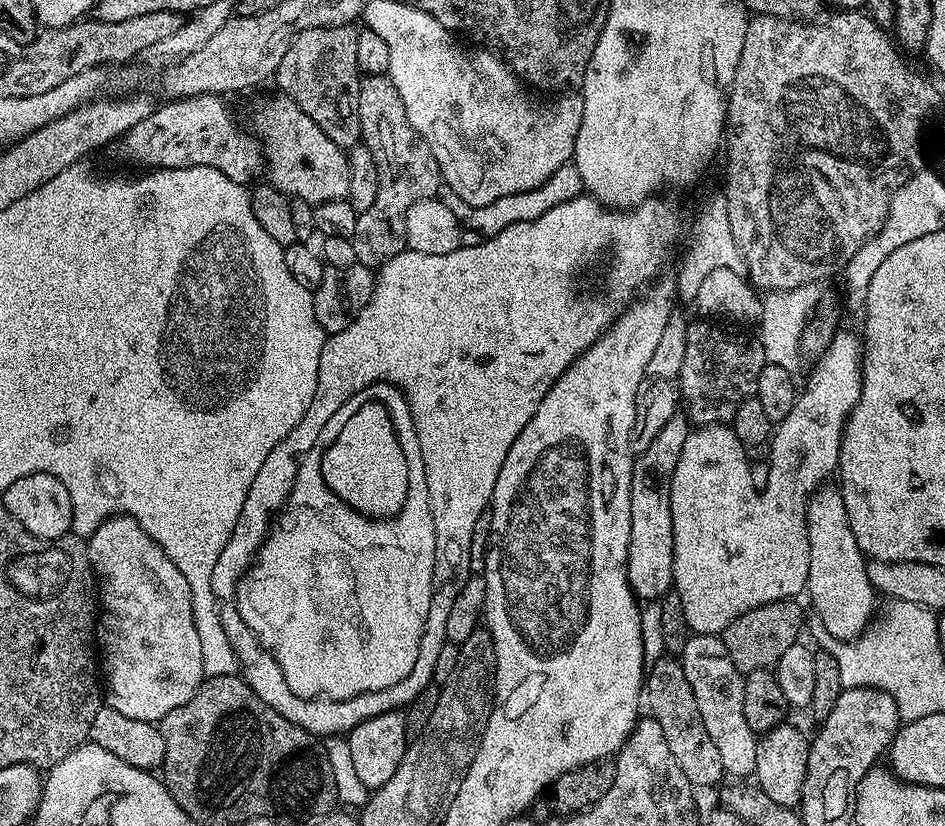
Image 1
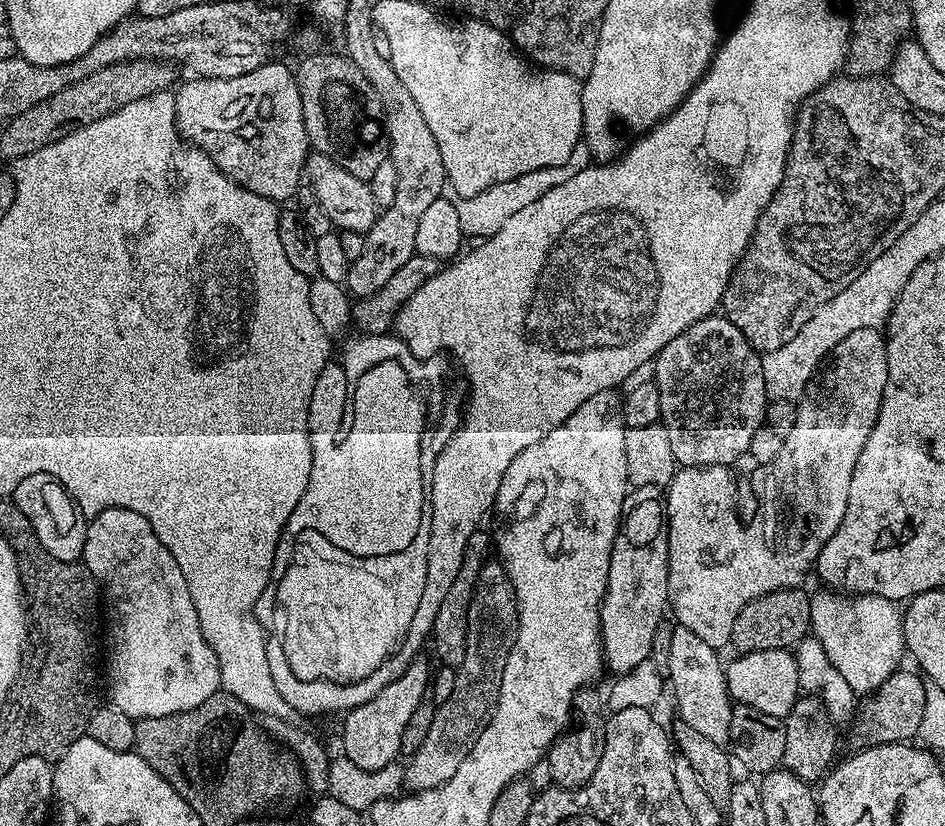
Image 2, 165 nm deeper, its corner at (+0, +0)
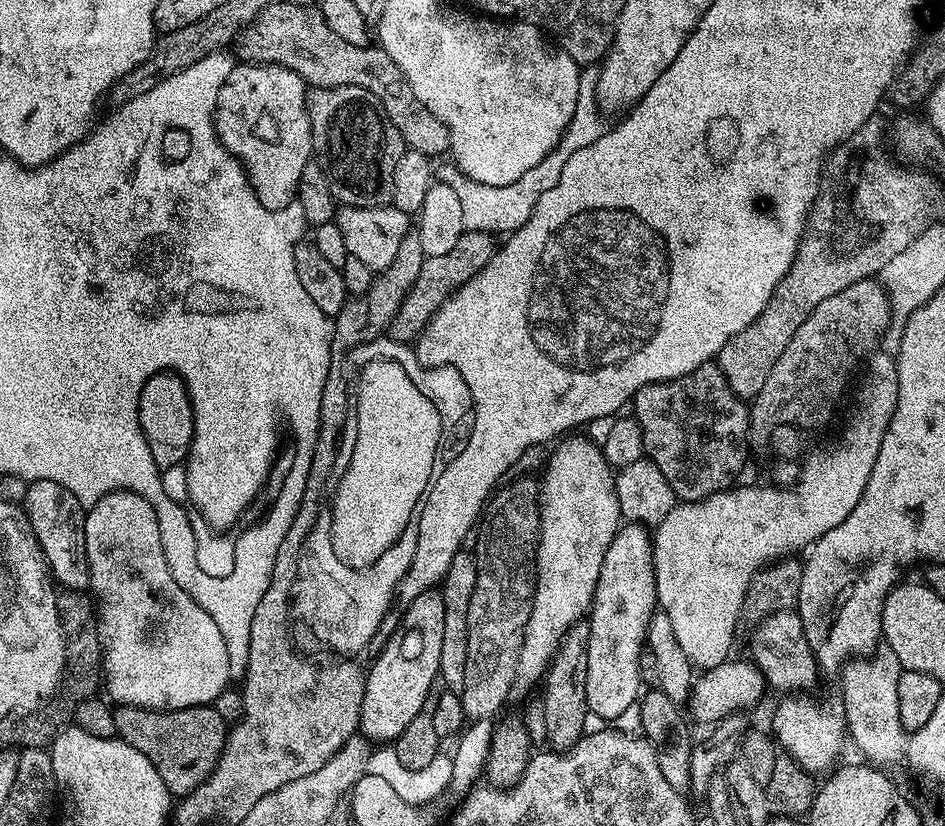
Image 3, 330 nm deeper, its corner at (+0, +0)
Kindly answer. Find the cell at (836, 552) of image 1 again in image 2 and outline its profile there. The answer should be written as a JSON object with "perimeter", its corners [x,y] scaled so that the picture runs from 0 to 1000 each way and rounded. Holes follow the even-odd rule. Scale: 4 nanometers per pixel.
{"perimeter":[[[871,715],[859,722],[858,769],[870,777],[870,787],[874,787],[874,797],[883,801],[883,811],[887,811],[887,816],[899,826],[899,839],[922,840],[953,808],[952,798],[958,798],[957,747],[953,737],[949,728],[932,722]]]}

